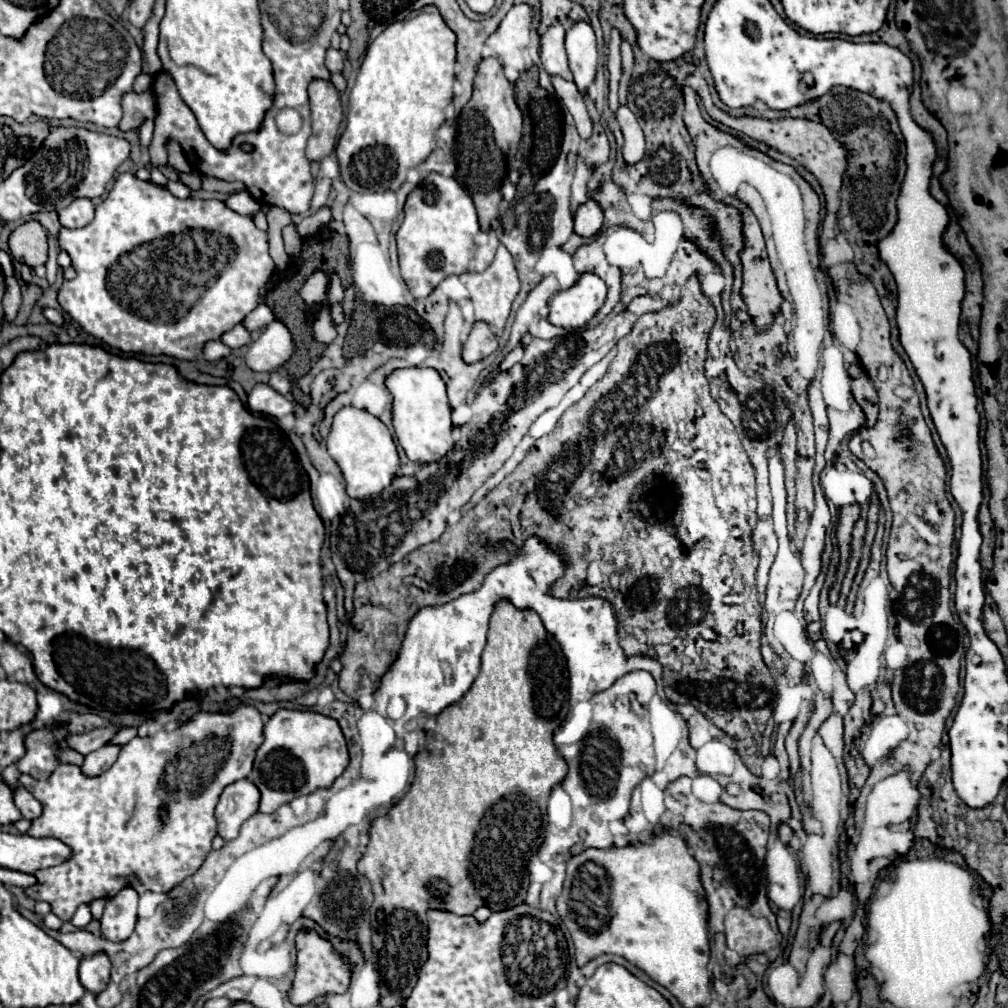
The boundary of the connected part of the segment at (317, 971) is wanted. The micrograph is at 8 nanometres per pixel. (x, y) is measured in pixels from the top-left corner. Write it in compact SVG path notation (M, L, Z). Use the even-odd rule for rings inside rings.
M300 932L296 936L296 948L298 948L298 962L296 962L296 978L294 986L290 990L290 1002L296 1006L304 1006L312 1002L316 996L328 994L328 992L346 992L350 984L350 964L344 962L330 942L320 938L316 932Z

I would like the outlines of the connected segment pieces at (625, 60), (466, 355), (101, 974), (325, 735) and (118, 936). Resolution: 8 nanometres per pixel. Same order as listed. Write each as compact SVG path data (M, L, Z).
M622 42L622 78L620 78L620 90L618 90L620 104L626 104L626 92L628 92L628 82L632 76L632 66L634 66L632 48L628 42Z
M474 324L472 332L462 348L462 360L466 364L474 364L474 362L488 358L496 350L498 350L498 340L490 332L488 324Z
M94 954L84 960L80 960L80 984L86 992L100 994L110 982L110 964L108 956Z
M278 710L264 726L264 744L256 752L250 782L260 790L260 812L276 812L282 804L318 788L330 788L350 758L344 734L330 716L310 710Z
M132 888L120 890L112 900L106 902L100 932L110 942L122 942L130 938L136 926L136 912L138 912L138 892Z

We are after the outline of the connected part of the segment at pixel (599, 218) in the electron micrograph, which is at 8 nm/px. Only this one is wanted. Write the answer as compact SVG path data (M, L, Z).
M588 200L586 204L582 204L574 216L574 232L578 236L584 238L592 238L602 230L602 222L604 222L604 214L600 210L600 206L592 200Z

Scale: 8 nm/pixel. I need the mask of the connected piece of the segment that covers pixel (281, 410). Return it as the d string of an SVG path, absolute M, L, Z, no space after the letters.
M256 384L252 388L252 392L248 394L248 406L252 412L260 412L272 418L282 418L294 410L292 402L288 402L268 384Z

